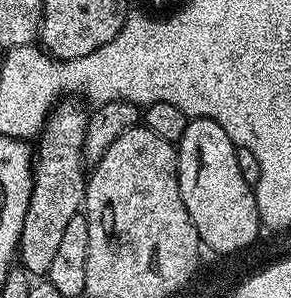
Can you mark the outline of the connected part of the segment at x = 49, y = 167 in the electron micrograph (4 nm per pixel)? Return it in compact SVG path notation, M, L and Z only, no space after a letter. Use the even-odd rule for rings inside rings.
M67 99L56 105L37 138L39 149L37 145L33 157L35 182L17 250L18 264L35 279L42 278L49 267L53 267L53 258L57 256L65 226L85 205L88 174L85 172L83 144L88 114L74 104L79 103Z

